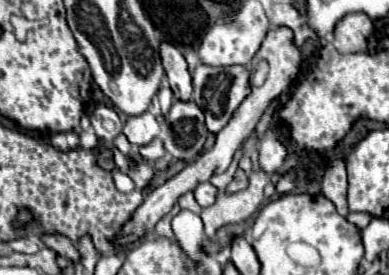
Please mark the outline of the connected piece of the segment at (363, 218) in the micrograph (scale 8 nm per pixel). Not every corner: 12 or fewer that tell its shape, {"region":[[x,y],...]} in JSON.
{"region":[[352,213],[346,219],[362,231],[368,227],[368,213]]}

